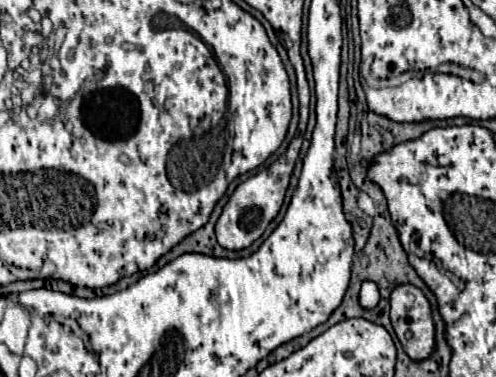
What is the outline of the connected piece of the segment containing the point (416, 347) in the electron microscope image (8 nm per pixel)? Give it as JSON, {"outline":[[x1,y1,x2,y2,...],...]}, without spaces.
{"outline":[[397,285,391,291,391,323,413,361,423,361,435,351,435,323,427,297,415,285]]}

